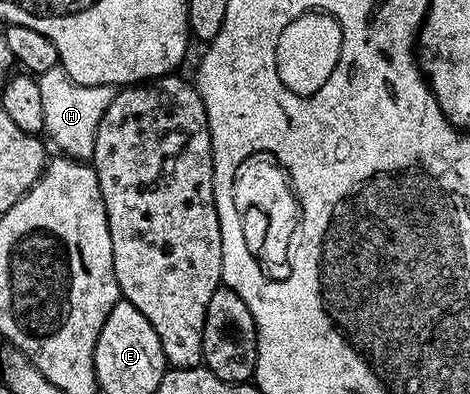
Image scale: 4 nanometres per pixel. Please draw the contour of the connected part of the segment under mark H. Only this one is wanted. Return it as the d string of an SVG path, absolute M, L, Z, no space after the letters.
M60 66L37 77L37 81L40 86L40 99L44 105L44 132L45 135L50 135L49 143L54 143L58 147L57 151L61 155L69 156L71 160L93 161L100 118L104 118L104 110L112 106L115 85L77 84Z

